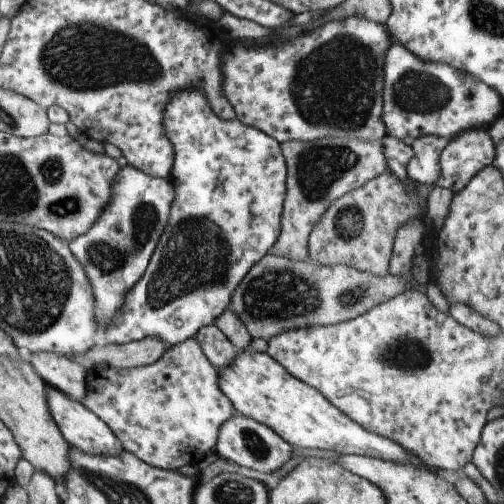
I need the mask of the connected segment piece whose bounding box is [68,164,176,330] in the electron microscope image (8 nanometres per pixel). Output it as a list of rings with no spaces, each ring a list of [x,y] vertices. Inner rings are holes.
[[[130,164],[120,167],[113,178],[111,195],[108,204],[104,206],[105,209],[90,229],[68,242],[72,254],[75,254],[80,261],[91,282],[95,296],[95,315],[97,319],[102,320],[99,326],[102,326],[104,330],[112,319],[115,320],[115,312],[123,305],[127,290],[136,285],[138,280],[146,274],[152,253],[166,228],[175,198],[176,189],[169,179],[148,176]]]

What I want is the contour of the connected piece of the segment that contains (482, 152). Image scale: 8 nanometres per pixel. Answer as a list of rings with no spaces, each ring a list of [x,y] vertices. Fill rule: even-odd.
[[[485,128],[470,129],[450,140],[441,152],[441,175],[435,184],[456,194],[482,168],[492,165],[495,147]]]

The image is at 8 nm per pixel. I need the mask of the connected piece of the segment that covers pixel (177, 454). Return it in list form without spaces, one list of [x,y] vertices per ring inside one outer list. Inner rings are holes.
[[[187,338],[182,342],[168,347],[159,359],[156,359],[149,365],[132,367],[129,369],[114,369],[108,368],[108,366],[102,369],[92,367],[87,372],[85,380],[85,395],[84,398],[79,401],[110,427],[110,430],[116,435],[116,438],[119,438],[119,441],[123,445],[124,449],[133,452],[138,458],[140,458],[141,461],[147,462],[149,465],[155,466],[156,468],[178,468],[183,466],[186,460],[189,460],[192,464],[195,462],[201,463],[201,458],[214,453],[219,428],[232,416],[232,413],[234,412],[230,399],[220,390],[219,375],[217,374],[216,367],[208,361],[208,358],[204,355],[204,352],[198,342],[196,342],[193,338]]]

